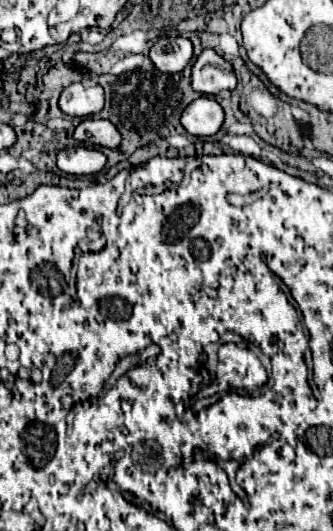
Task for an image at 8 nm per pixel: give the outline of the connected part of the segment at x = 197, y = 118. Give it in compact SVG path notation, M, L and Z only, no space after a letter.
M200 96L192 104L188 104L180 120L182 126L194 136L214 136L224 122L224 112L216 100Z

